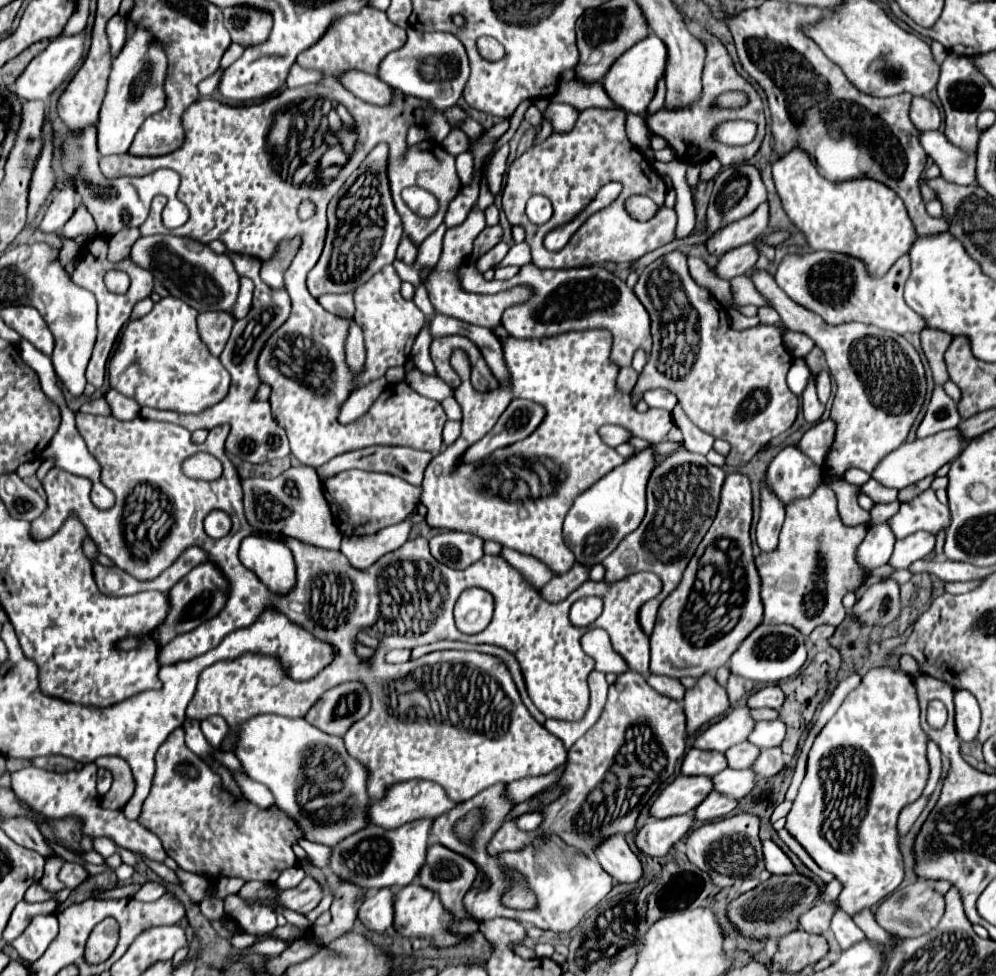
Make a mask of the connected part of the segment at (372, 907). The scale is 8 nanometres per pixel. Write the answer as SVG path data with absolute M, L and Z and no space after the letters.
M378 890L372 892L362 906L358 908L358 922L374 934L384 934L390 926L392 926L392 916L394 916L394 908L392 908L392 898L394 892L392 890Z

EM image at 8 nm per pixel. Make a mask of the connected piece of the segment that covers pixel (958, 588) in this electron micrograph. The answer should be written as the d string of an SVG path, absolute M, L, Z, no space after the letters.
M976 580L976 582L946 582L944 592L948 592L948 594L964 594L964 592L976 588L978 584L980 584L980 580Z

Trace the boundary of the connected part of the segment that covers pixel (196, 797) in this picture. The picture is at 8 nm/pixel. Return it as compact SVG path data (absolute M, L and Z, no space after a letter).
M176 728L158 748L156 752L156 774L152 780L152 790L144 800L142 814L138 818L142 826L154 832L170 858L178 862L182 870L188 872L208 872L214 880L222 876L238 876L244 880L276 880L284 868L296 866L296 858L292 846L298 838L304 838L302 830L284 811L260 810L258 806L246 806L242 810L234 810L230 806L230 796L222 790L222 782L206 762L202 762L196 754L190 754L184 744L184 728Z

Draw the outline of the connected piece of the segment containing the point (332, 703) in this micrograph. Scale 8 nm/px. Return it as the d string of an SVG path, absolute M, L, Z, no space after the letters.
M342 682L330 688L322 698L310 708L306 720L320 728L322 732L330 732L334 736L344 736L346 730L360 718L370 712L370 692L358 682Z

